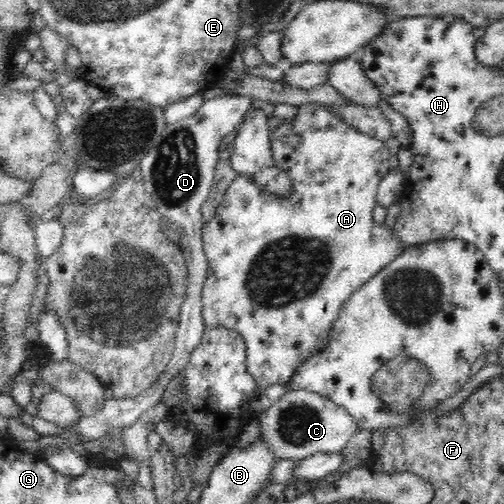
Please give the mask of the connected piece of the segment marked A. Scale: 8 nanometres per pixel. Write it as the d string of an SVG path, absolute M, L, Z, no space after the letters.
M303 104L297 107L297 114L292 119L283 119L281 123L271 131L271 145L276 166L285 170L292 179L293 191L291 197L276 197L270 193L264 193L252 178L238 175L228 187L222 202L216 208L212 221L202 224L203 250L205 251L209 276L206 279L202 296L203 317L207 327L226 326L239 330L244 335L247 352L248 373L257 382L262 391L272 384L288 383L295 371L306 363L308 359L319 353L330 338L332 327L339 320L343 306L350 300L352 294L368 282L370 278L381 272L390 262L396 259L402 247L402 240L394 234L394 228L384 224L376 224L372 219L372 210L377 205L376 194L381 180L388 174L390 165L388 159L391 156L390 149L379 139L356 130L353 126L336 117L330 109L320 104Z

